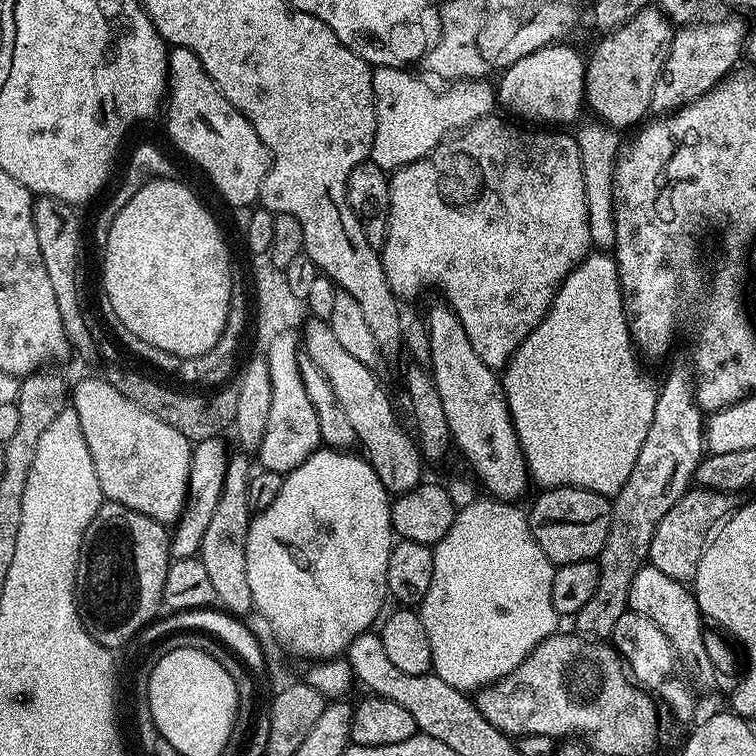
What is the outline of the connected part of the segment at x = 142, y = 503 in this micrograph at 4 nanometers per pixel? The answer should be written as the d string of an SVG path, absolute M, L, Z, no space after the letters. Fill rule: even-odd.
M104 378L75 381L70 402L78 412L105 501L138 510L165 526L175 525L188 495L193 450L189 440L174 426L127 400Z

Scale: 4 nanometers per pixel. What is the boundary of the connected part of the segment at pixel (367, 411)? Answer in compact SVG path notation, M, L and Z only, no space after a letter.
M309 319L304 332L308 338L306 355L315 362L334 390L342 414L350 418L354 426L354 436L364 443L366 458L378 474L382 486L389 494L410 492L420 487L426 461L415 439L408 437L408 432L396 421L396 412L392 409L392 400L384 393L382 385L376 381L377 373L362 362L350 356L349 351L338 342L331 330L329 321Z

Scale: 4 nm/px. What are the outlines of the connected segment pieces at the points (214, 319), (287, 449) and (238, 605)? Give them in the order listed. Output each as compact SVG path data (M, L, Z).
M152 178L148 183L142 185L141 189L122 206L122 210L114 218L110 226L109 237L102 247L104 254L104 292L108 295L108 304L112 307L112 312L116 315L117 325L120 328L130 330L142 342L154 346L157 353L169 352L172 356L179 358L198 357L206 354L216 342L218 342L223 328L226 326L227 312L230 310L231 300L231 280L234 267L228 261L228 248L224 245L224 236L220 233L220 228L216 225L216 220L200 205L200 200L184 184L179 184L176 178Z
M295 331L278 333L267 337L268 352L266 359L272 382L272 398L270 400L270 418L266 421L266 434L262 434L262 442L258 449L259 467L265 472L287 474L293 472L310 458L313 452L321 447L318 430L318 414L314 414L314 406L302 386L298 351L296 352Z
M236 456L228 460L224 474L224 485L218 498L218 506L214 506L214 514L210 517L210 526L206 526L206 534L202 534L202 546L198 559L210 574L210 582L214 585L217 601L229 613L249 613L253 609L250 582L246 574L246 542L250 509L248 506L248 460L244 456Z

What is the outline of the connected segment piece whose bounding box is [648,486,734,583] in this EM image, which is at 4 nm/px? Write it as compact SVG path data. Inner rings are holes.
M699 486L685 492L658 524L648 551L649 565L680 583L695 581L704 545L717 525L733 511L732 500L733 497L727 493L713 492Z

